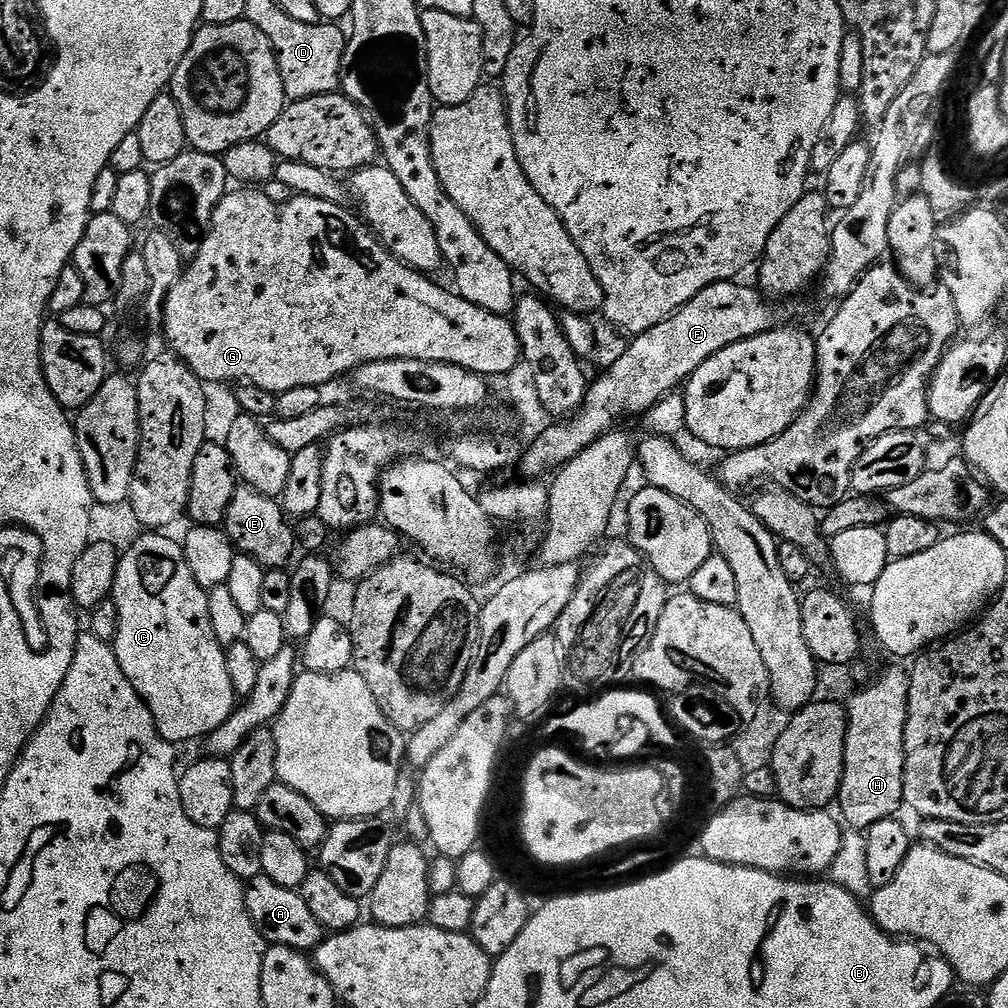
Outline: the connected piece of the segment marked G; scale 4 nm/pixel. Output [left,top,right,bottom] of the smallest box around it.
[162,190,521,394]

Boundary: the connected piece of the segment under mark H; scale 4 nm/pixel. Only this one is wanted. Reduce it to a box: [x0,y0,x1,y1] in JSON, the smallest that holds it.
[838,668,909,830]

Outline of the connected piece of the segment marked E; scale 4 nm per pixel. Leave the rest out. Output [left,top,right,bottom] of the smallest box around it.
[223,486,298,570]

